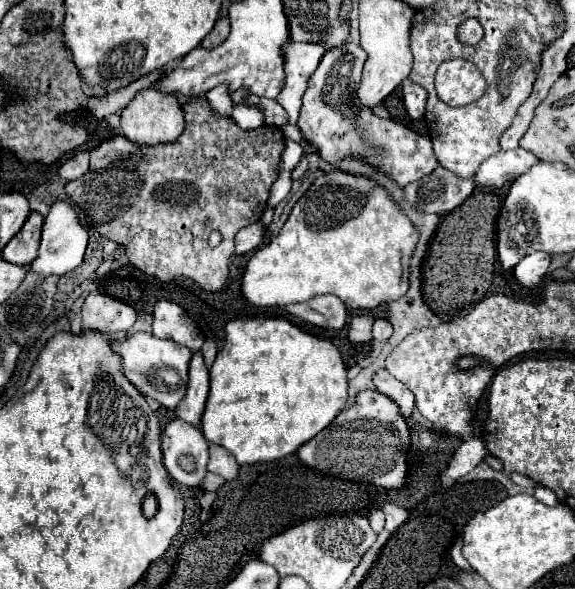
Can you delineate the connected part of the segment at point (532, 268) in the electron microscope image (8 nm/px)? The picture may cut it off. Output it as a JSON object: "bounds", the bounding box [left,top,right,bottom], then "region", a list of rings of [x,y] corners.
{"bounds":[515,251,551,291],"region":[[[537,251],[537,253],[525,255],[517,263],[517,267],[515,267],[515,277],[519,279],[519,283],[525,289],[533,291],[533,289],[537,289],[541,285],[543,277],[545,277],[545,273],[549,269],[549,265],[551,265],[551,255],[549,253]]]}

